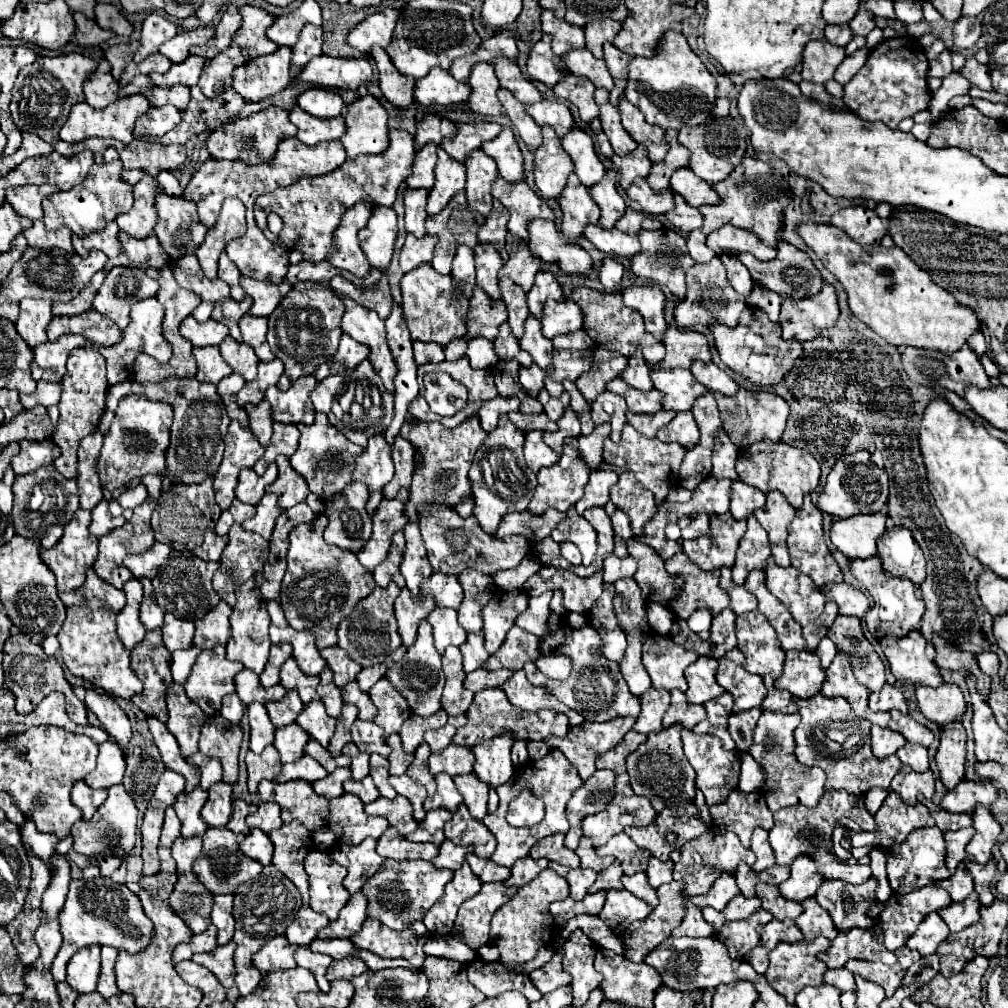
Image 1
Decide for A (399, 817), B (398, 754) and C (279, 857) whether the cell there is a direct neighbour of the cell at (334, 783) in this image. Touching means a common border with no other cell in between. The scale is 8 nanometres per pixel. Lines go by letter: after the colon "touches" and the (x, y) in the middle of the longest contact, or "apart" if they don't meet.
A: apart
B: apart
C: apart

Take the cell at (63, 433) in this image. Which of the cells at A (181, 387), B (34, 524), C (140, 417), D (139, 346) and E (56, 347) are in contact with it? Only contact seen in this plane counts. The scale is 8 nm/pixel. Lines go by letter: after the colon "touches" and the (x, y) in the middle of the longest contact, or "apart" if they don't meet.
A: touches (105, 401)
B: touches (62, 473)
C: touches (111, 423)
D: touches (105, 365)
E: touches (67, 358)

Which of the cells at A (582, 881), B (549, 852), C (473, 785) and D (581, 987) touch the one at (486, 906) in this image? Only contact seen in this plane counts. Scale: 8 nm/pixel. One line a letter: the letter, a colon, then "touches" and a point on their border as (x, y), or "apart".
A: apart
B: apart
C: apart
D: apart

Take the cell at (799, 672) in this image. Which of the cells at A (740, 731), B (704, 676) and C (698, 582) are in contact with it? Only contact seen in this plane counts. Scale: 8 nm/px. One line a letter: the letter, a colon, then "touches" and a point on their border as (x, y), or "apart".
A: apart
B: apart
C: apart

